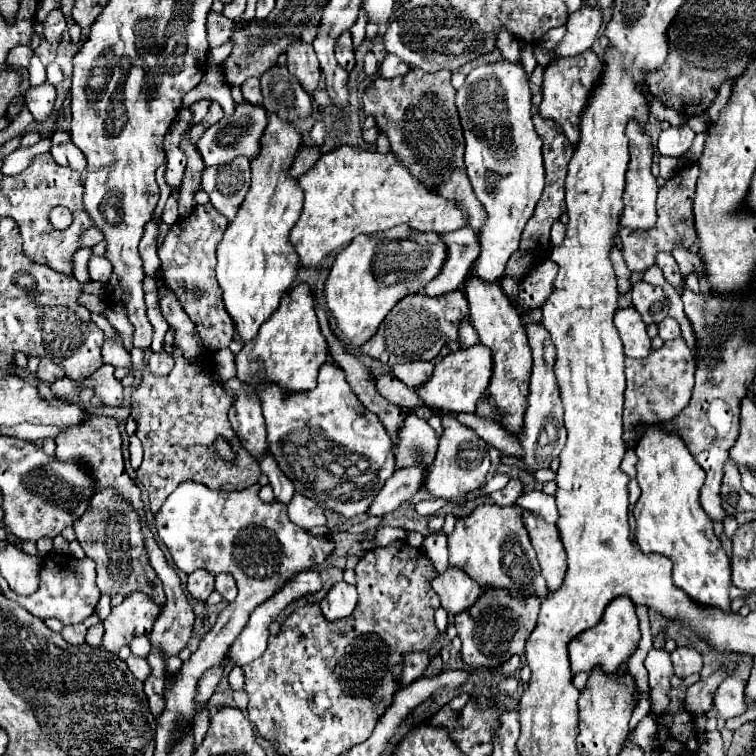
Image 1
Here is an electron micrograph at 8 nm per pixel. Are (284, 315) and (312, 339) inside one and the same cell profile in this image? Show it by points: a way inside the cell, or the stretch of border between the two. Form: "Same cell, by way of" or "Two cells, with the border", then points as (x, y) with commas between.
Same cell, by way of (294, 334)

